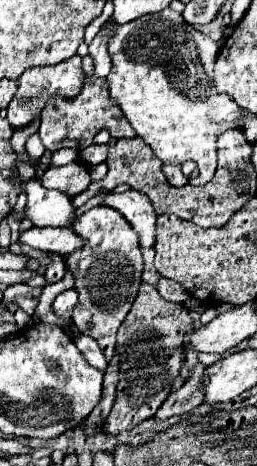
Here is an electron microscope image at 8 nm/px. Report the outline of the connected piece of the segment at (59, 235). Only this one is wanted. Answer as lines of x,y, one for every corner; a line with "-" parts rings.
29,228
21,234
21,242
39,248
43,252
53,252
59,256
69,256
71,252
85,246
85,240
77,236
71,228

